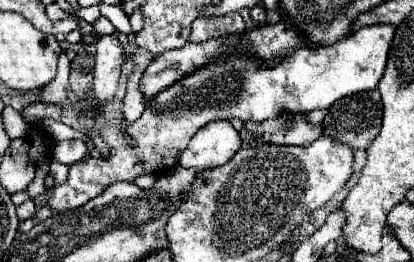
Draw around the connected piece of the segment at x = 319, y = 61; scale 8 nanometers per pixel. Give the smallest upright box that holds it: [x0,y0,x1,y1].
[48,25,394,213]

